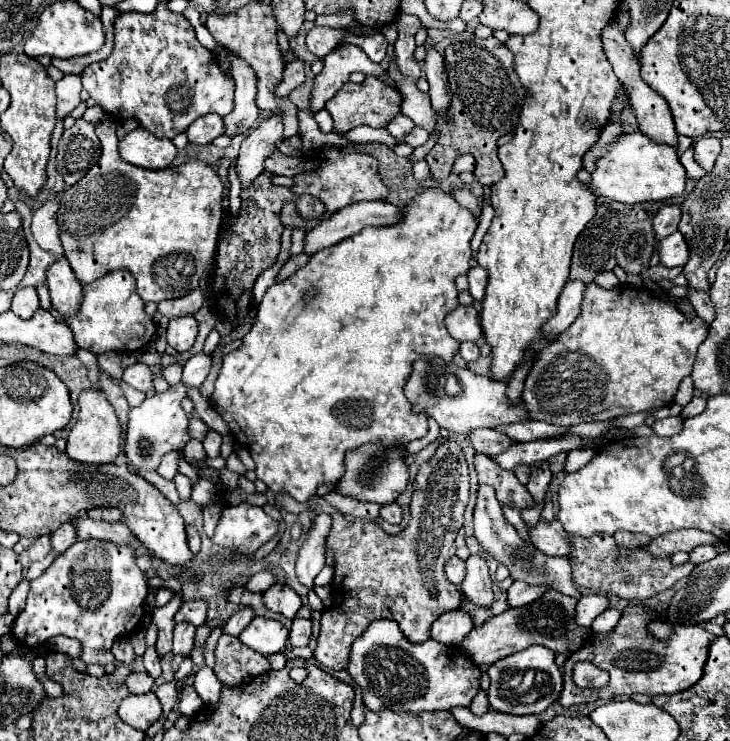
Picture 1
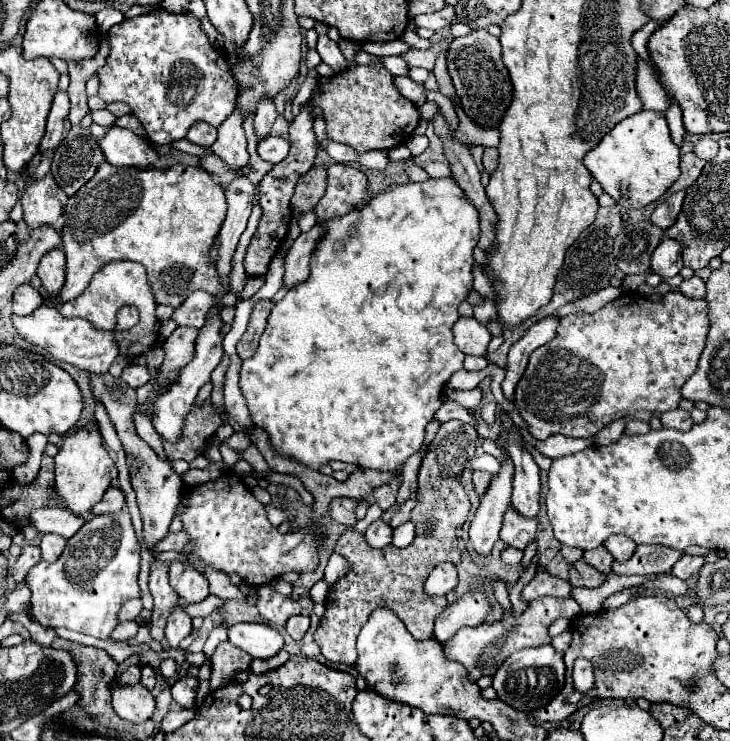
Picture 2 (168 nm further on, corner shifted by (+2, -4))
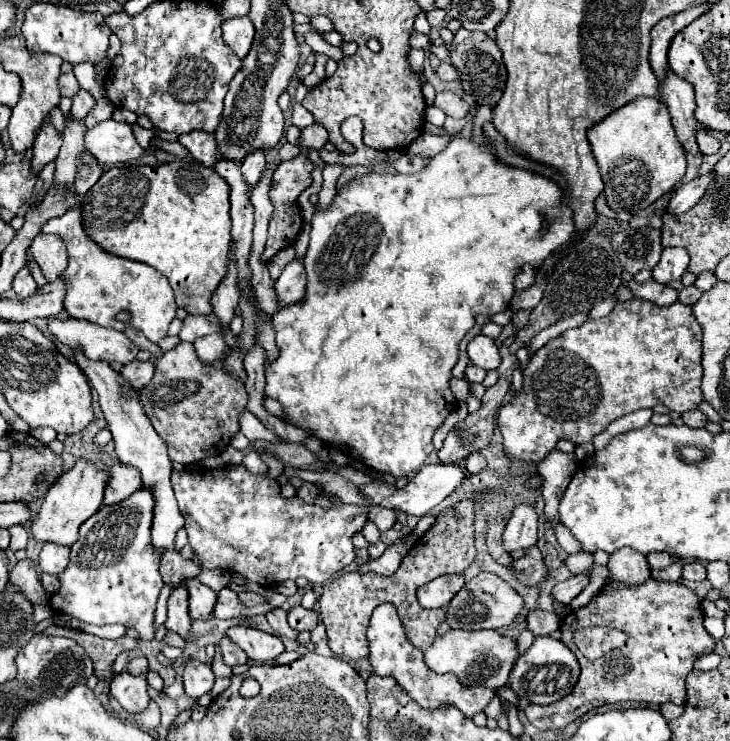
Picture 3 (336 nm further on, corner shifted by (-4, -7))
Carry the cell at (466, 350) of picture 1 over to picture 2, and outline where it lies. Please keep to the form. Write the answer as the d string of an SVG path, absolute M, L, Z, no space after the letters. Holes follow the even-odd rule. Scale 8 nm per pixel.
M467 355L465 357L465 367L467 371L483 371L487 367L487 359L485 357L473 357L473 355Z

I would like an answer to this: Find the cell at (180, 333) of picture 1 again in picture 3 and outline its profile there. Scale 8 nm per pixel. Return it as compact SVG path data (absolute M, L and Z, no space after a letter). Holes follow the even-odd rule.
M179 342L155 362L153 382L141 390L141 402L155 432L167 444L173 462L187 466L209 456L221 456L229 446L231 436L239 432L237 418L247 406L247 390L224 368L229 353L215 364L205 366L197 358L193 344Z

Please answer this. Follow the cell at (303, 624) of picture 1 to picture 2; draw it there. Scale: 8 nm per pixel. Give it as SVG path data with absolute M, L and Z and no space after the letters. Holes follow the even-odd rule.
M293 615L291 619L287 619L285 629L287 629L287 633L289 633L295 641L301 641L301 637L303 637L303 635L307 633L307 629L309 629L309 615Z

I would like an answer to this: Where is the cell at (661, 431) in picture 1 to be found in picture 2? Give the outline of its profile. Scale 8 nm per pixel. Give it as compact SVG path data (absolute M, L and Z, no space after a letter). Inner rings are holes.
M673 409L673 411L667 411L661 415L661 423L663 423L663 427L689 431L689 427L693 425L693 419L685 409Z

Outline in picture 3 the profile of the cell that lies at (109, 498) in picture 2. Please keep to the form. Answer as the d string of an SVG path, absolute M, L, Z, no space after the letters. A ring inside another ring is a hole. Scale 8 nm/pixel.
M97 454L103 466L107 466L109 472L109 486L105 488L105 504L111 506L115 502L121 502L129 498L133 492L141 488L141 478L137 478L137 470L129 470L127 466L121 466L121 462L113 462L109 454Z

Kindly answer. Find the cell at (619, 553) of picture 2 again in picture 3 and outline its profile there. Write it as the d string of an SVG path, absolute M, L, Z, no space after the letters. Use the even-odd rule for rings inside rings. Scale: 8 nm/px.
M621 548L611 554L609 558L609 576L605 578L605 584L613 586L639 586L651 578L651 570L647 566L647 560L641 552L633 548Z

